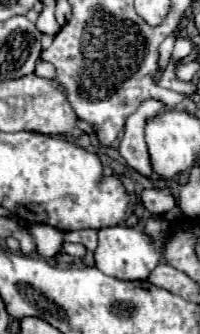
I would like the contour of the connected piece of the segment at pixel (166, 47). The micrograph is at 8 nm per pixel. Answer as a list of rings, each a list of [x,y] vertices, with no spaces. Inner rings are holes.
[[[171,33],[159,47],[159,67],[161,71],[165,71],[169,59],[171,59],[171,51],[173,51],[173,43],[175,43],[175,33]]]

